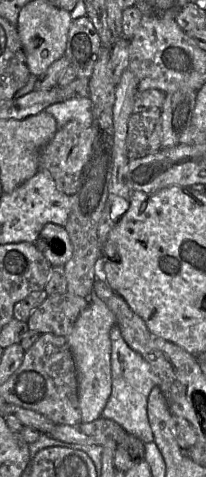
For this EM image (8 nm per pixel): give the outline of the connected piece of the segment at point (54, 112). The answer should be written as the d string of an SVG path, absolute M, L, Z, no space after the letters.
M89 97L73 98L48 106L45 111L52 115L58 128L70 121L77 121L84 126L92 126L92 102Z

